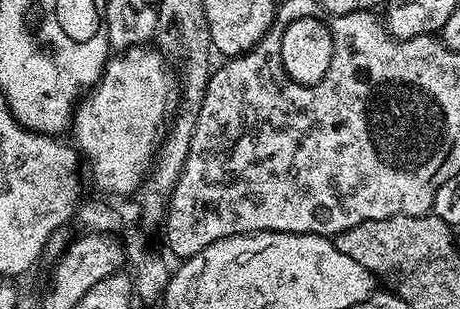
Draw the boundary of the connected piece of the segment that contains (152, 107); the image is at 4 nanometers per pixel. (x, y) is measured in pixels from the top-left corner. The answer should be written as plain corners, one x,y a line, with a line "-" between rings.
154,48
123,50
107,61
100,80
79,101
72,119
72,142
85,165
90,165
90,178
99,195
137,195
150,173
168,119
180,101
180,82
169,65

